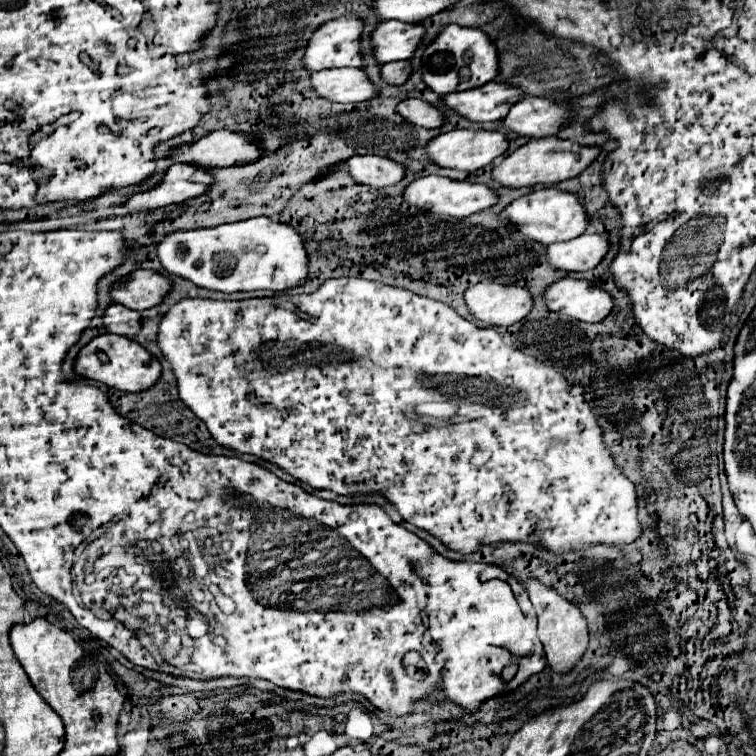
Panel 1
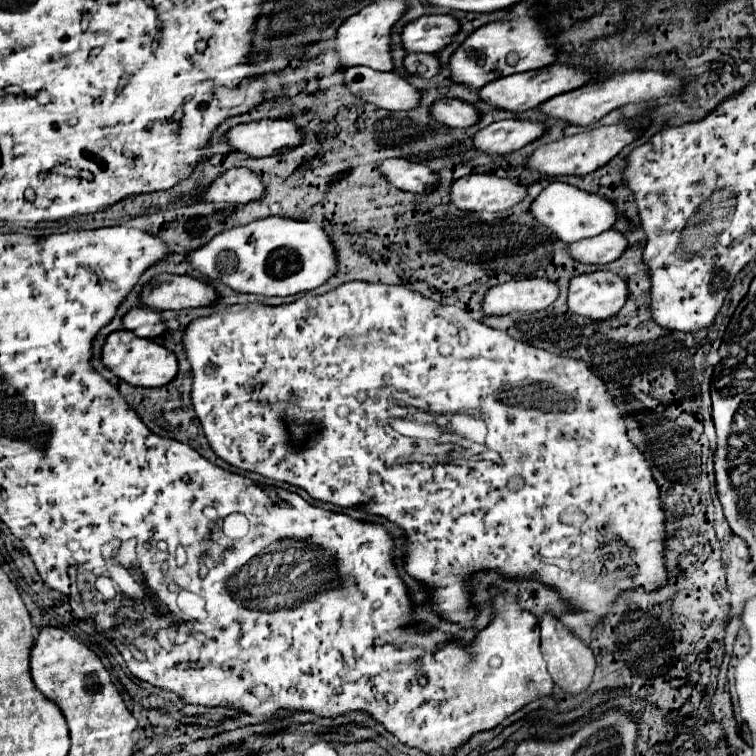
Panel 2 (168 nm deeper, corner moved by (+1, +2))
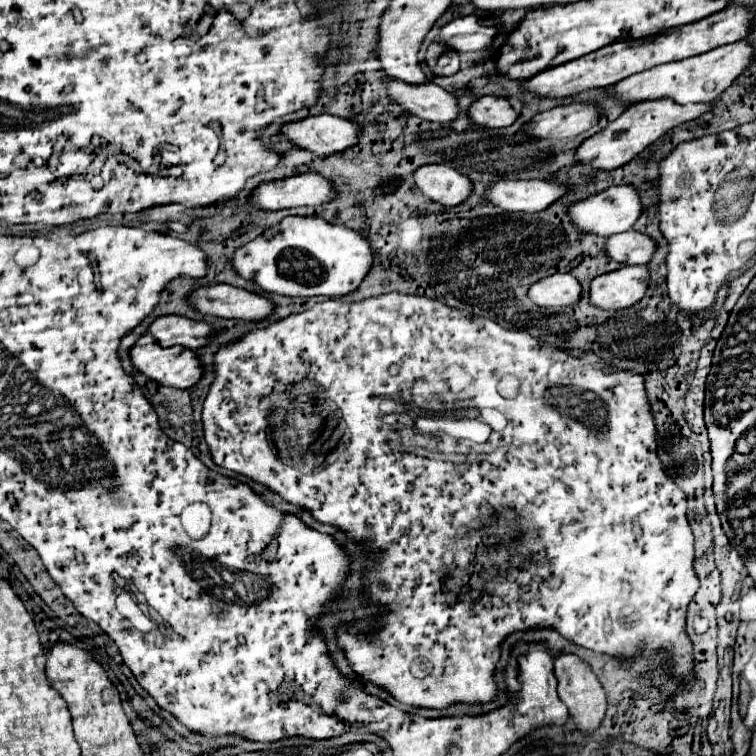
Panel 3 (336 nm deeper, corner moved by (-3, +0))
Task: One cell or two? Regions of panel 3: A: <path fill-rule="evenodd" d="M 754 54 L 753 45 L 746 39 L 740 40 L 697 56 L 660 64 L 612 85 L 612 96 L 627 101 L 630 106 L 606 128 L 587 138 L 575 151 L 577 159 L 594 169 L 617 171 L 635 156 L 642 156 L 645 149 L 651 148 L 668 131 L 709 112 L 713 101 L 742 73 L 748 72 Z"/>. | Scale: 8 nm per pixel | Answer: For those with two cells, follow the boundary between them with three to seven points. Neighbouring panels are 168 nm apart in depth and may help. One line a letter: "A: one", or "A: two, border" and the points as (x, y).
A: two, border (712, 102), (688, 102), (683, 104), (669, 97), (660, 97), (658, 99), (630, 103)

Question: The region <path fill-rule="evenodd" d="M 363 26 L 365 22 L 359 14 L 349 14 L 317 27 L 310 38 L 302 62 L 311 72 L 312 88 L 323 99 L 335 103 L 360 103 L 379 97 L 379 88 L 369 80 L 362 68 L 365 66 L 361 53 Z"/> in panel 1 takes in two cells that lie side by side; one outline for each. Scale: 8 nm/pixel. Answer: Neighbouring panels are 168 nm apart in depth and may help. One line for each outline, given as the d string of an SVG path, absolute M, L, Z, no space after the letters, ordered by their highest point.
M349 14L317 27L304 50L303 66L311 73L332 68L361 68L365 66L361 53L361 37L364 36L363 26L365 26L365 22L359 14Z
M343 67L310 74L310 84L323 99L335 103L366 102L379 97L379 88L363 68Z

